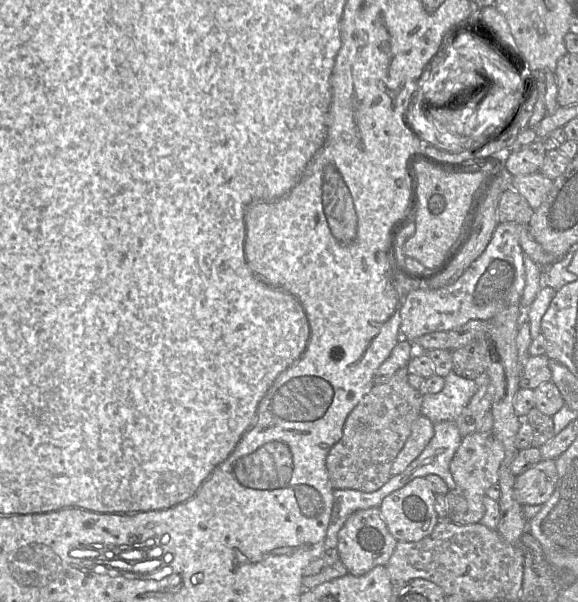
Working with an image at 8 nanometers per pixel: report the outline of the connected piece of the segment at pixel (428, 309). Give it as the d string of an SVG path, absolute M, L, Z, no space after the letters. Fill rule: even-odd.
M513 222L499 223L484 252L452 285L440 288L418 288L402 300L400 309L402 338L414 342L431 332L449 332L470 320L488 321L505 308L520 305L525 288L524 252L520 236L524 225Z

